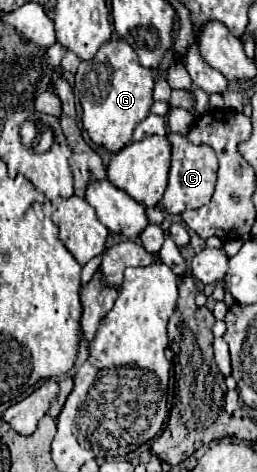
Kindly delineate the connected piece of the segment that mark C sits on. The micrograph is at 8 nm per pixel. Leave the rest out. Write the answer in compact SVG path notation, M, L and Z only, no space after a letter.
M170 132L168 140L172 142L172 166L170 166L168 188L162 198L162 208L168 214L182 214L188 208L200 208L208 204L216 184L216 154L208 146L188 144L188 138L182 134Z

